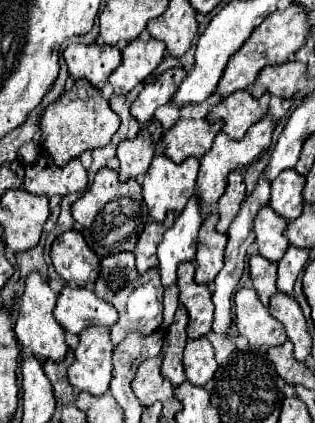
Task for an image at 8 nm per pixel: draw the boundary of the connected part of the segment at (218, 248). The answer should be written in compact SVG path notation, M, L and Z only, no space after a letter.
M217 212L205 216L199 228L199 244L195 256L195 282L211 284L219 270L223 268L223 252L227 244L227 234L215 232L215 222L219 220Z

